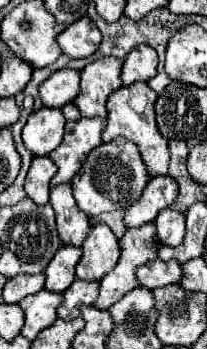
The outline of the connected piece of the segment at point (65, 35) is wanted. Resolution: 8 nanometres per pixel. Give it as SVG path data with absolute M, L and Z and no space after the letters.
M84 16L66 26L66 30L58 34L56 42L62 54L66 54L68 58L88 58L100 48L102 34L96 24L88 16Z

